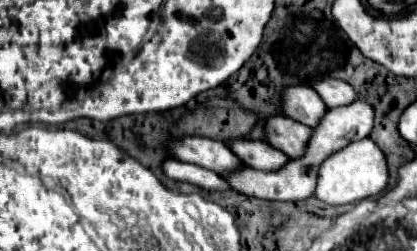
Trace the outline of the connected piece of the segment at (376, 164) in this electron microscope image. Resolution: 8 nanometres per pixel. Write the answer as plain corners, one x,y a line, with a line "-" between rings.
363,139
359,143
351,143
343,151
337,151
327,159
319,171
317,181
317,199
327,205
355,205
369,197
379,197
389,187
389,167
383,151
371,141

